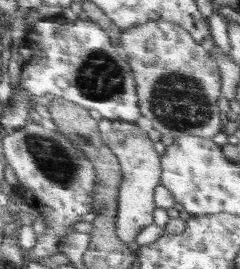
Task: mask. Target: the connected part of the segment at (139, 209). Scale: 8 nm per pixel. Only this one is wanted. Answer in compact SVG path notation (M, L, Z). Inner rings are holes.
M101 118L98 128L101 129L102 139L118 155L122 163L122 189L119 190L119 207L117 215L117 234L123 243L133 243L142 230L153 223L153 189L159 185L159 155L153 149L153 141L147 137L143 129L135 122L124 122Z

